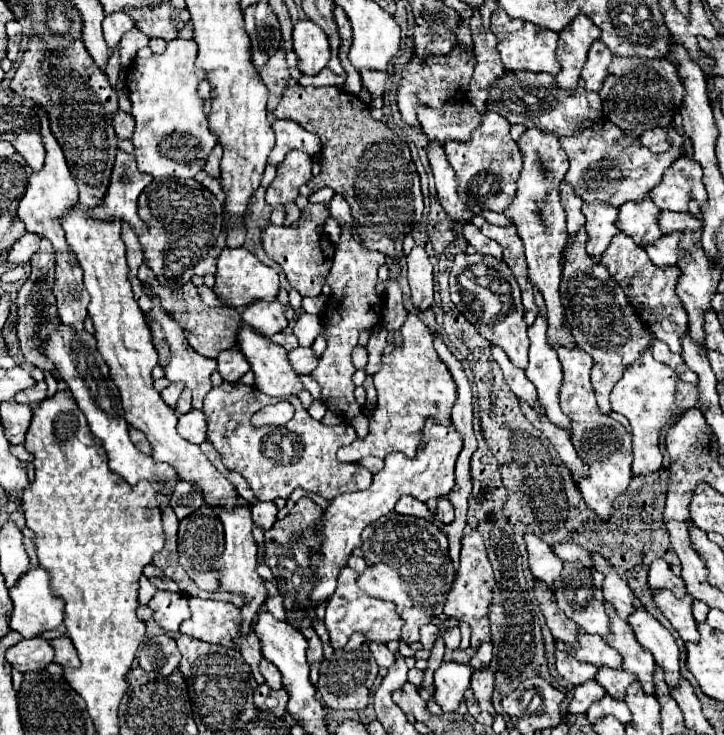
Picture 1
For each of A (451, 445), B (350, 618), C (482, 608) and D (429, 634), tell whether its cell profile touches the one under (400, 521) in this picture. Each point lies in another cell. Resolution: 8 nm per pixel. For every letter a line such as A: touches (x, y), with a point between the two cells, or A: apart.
A: touches (370, 522)
B: touches (382, 599)
C: touches (449, 591)
D: touches (423, 625)

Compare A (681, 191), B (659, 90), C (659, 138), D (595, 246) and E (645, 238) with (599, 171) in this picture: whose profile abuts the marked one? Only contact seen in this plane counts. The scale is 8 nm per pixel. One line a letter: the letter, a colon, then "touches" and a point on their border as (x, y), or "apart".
A: touches (664, 172)
B: touches (615, 124)
C: touches (653, 151)
D: touches (605, 199)
E: touches (634, 200)

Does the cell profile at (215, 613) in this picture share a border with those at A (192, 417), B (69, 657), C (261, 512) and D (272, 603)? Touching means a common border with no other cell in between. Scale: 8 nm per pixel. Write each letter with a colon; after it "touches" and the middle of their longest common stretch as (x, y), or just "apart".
A: apart
B: apart
C: apart
D: apart

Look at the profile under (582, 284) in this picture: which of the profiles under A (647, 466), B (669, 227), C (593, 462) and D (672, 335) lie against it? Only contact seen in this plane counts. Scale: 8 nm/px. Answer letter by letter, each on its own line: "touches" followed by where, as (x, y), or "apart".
A: touches (621, 377)
B: apart
C: touches (591, 379)
D: touches (626, 297)

